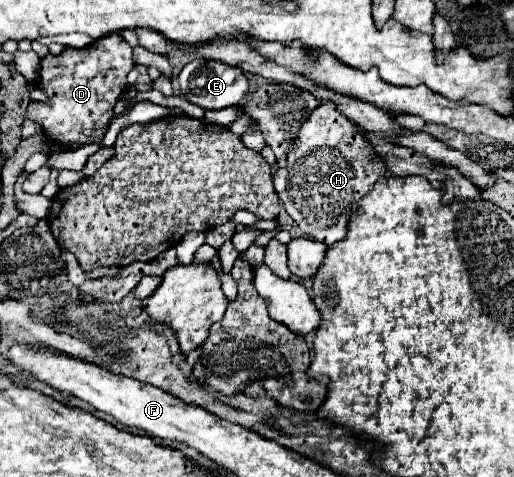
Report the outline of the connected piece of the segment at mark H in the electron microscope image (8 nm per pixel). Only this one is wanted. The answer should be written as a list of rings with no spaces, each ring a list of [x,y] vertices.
[[[331,100],[315,108],[305,120],[293,148],[287,152],[287,168],[273,174],[279,200],[305,236],[327,246],[345,238],[349,216],[357,212],[359,198],[371,190],[378,177],[389,174],[385,162],[373,156],[369,144],[365,132],[341,114]]]

